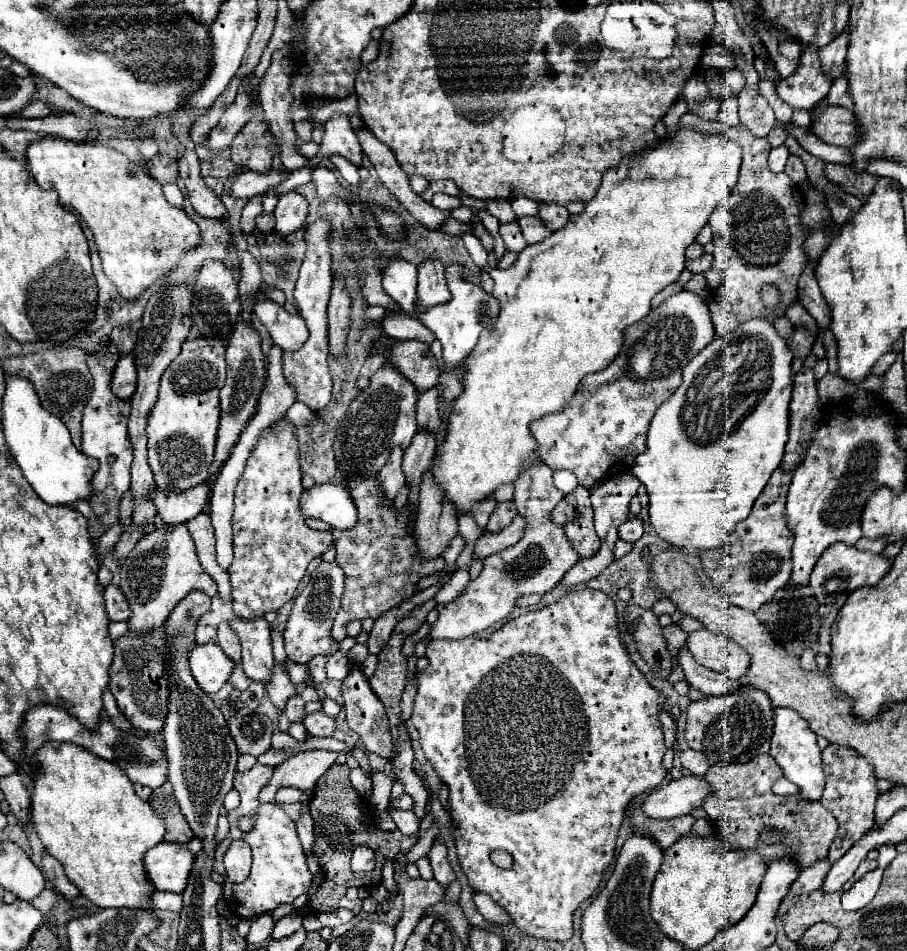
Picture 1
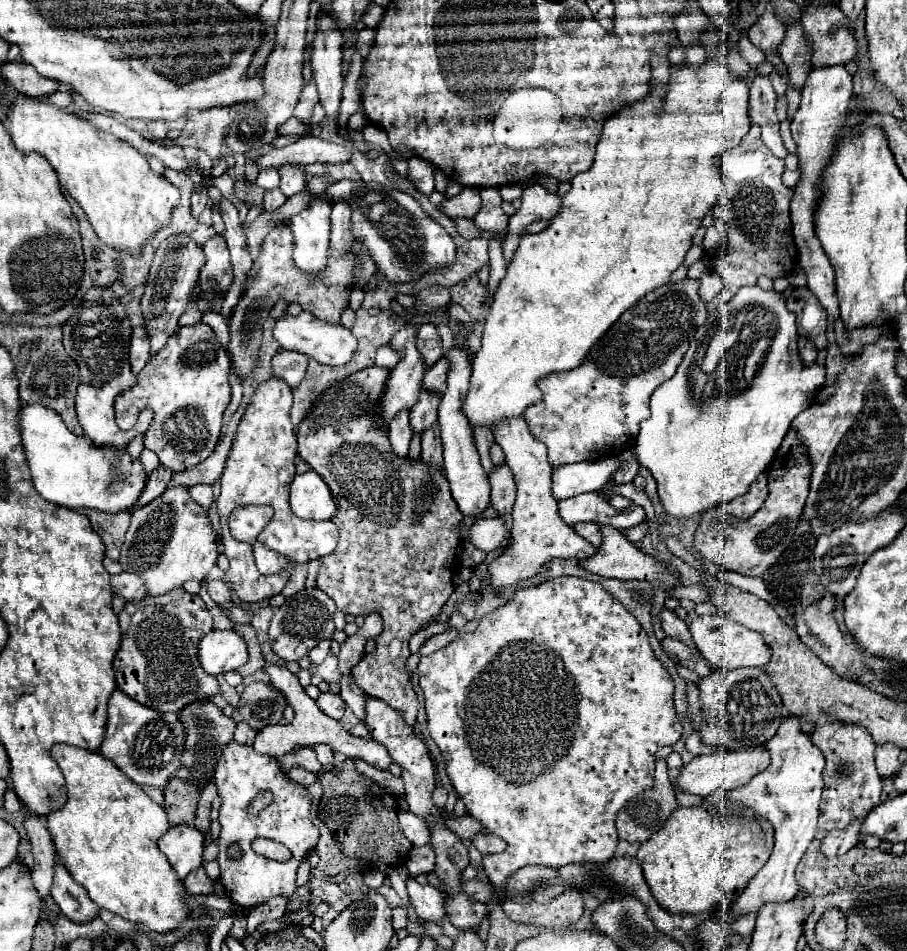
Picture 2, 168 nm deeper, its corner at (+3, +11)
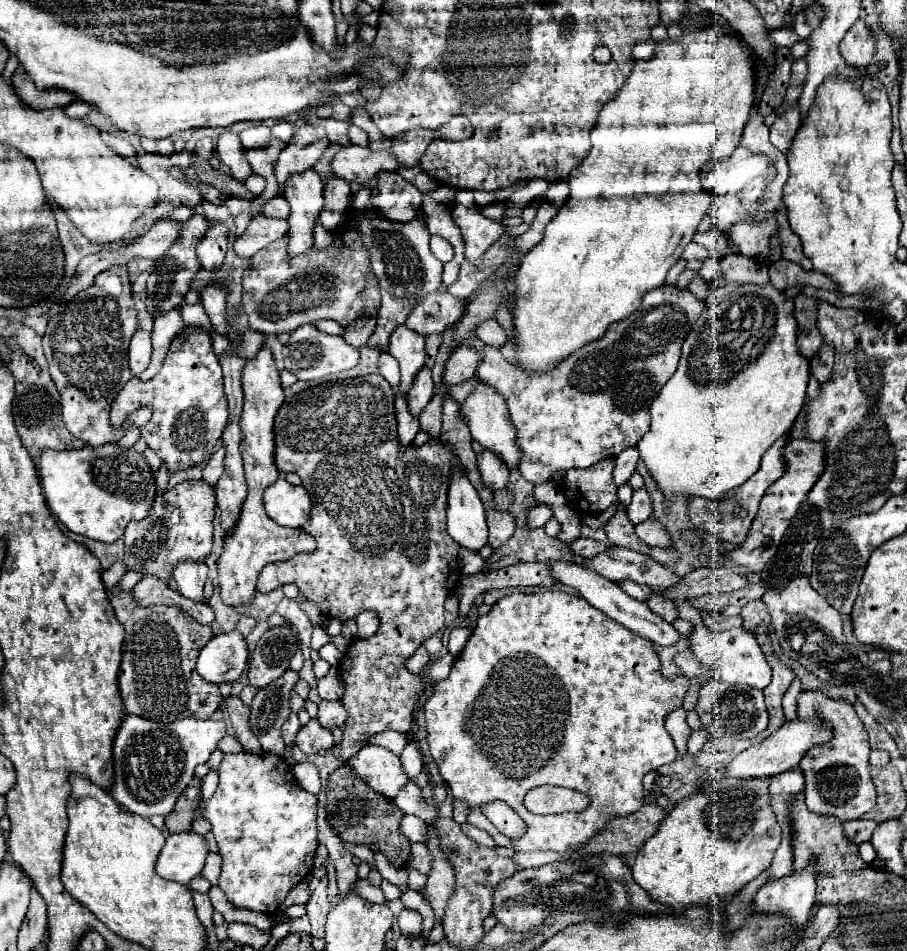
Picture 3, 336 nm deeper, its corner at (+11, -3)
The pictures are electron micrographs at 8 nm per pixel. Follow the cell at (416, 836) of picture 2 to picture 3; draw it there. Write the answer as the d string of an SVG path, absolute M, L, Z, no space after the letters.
M410 842L410 860L408 860L410 868L422 872L422 874L428 874L430 870L430 852L426 850L424 844L418 844L418 842Z

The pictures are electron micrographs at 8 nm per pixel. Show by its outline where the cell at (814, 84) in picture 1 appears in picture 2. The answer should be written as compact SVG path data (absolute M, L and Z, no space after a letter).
M808 4L802 10L802 26L804 32L812 38L812 66L834 66L834 64L848 64L858 54L858 42L854 38L854 24L842 16L838 6L830 4Z

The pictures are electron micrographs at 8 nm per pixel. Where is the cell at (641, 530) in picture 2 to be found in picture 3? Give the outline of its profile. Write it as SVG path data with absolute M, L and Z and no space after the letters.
M650 516L646 522L636 526L636 536L642 542L646 542L648 546L660 546L660 548L668 548L670 546L670 536L666 534L662 524L654 516Z

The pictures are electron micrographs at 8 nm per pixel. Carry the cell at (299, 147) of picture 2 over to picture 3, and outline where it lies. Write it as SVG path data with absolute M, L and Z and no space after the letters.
M348 144L336 152L336 156L330 160L330 170L334 176L344 178L348 182L366 184L368 180L376 178L380 170L394 172L398 168L398 162L388 152L370 152L368 148Z

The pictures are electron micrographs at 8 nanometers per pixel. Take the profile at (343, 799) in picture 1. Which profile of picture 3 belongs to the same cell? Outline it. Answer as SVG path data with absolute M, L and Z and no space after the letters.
M342 766L330 774L326 786L326 814L336 836L344 842L362 844L366 848L378 848L394 868L404 868L408 864L410 842L398 832L398 822L404 812L396 808L386 796L370 790L366 782L354 776L350 766Z

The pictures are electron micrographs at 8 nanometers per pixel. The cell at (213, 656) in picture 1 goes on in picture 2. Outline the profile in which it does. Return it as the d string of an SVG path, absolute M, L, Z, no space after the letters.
M212 630L200 640L200 664L212 676L238 670L246 662L248 646L236 630Z

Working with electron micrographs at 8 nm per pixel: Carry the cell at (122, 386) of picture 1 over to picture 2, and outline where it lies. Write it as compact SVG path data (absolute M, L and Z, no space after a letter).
M136 326L132 332L132 340L130 340L130 364L132 364L132 372L138 374L150 360L150 340L146 336L146 328L144 326Z

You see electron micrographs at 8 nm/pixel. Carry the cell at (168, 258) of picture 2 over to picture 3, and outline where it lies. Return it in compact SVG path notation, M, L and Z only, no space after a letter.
M194 214L188 222L182 222L182 230L180 230L176 242L170 246L170 250L162 258L156 260L156 266L154 266L152 274L148 276L148 284L146 284L146 292L148 292L146 308L152 316L180 308L184 302L184 294L188 290L192 290L194 276L200 272L200 262L196 258L196 246L202 240L208 226L210 226L210 222L204 216Z

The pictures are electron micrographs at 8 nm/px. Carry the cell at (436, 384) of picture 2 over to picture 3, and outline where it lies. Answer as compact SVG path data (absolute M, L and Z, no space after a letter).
M456 346L452 356L448 358L446 366L444 366L444 376L442 382L452 388L454 384L464 382L466 378L476 374L476 366L478 366L478 354L474 354L474 350L466 348L466 346Z

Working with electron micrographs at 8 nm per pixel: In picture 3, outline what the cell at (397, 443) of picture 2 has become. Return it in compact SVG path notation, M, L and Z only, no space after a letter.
M396 396L394 406L396 406L396 420L398 420L398 442L402 448L406 448L418 432L418 418L410 416L404 396Z

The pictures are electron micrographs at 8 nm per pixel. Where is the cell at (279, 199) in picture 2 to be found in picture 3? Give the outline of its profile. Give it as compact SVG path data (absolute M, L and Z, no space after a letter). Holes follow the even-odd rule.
M274 196L268 200L268 204L264 204L264 212L268 216L276 216L276 218L288 218L290 206L286 206L286 198L282 196ZM270 210L270 212L268 212Z

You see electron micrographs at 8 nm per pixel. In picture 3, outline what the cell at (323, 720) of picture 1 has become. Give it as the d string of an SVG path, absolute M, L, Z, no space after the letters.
M320 702L318 704L318 722L328 728L334 730L338 726L342 726L346 722L346 710L342 706L342 702Z

